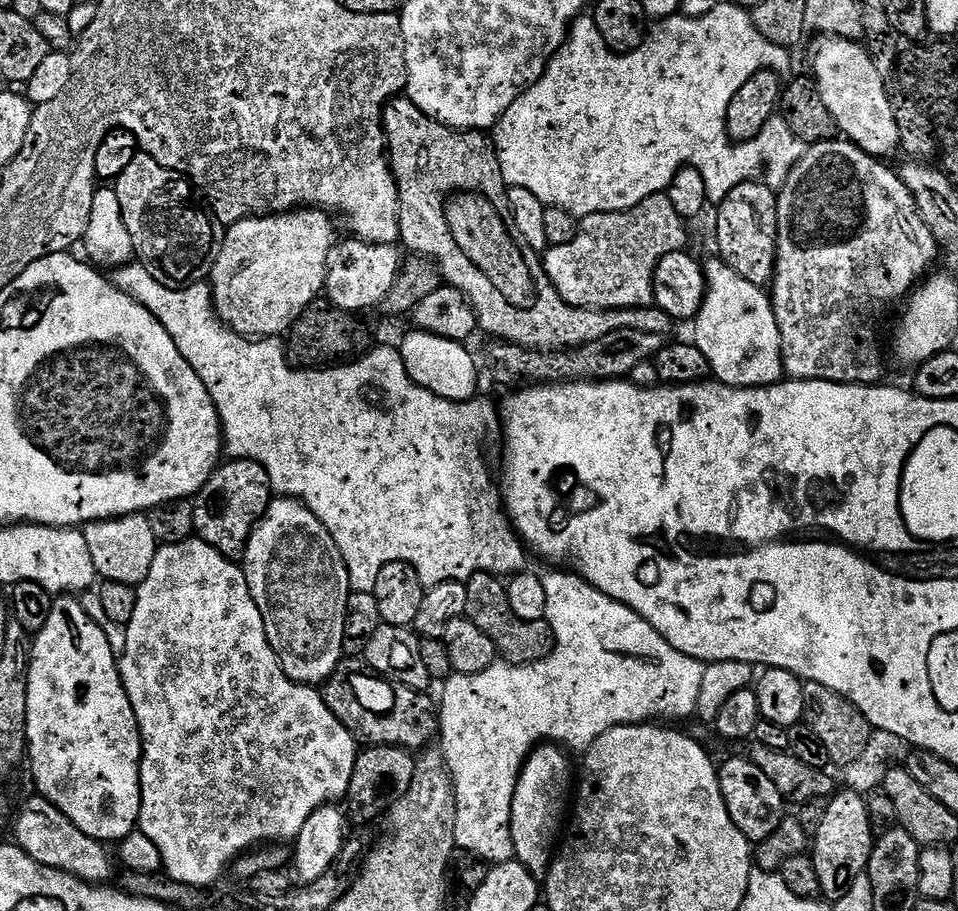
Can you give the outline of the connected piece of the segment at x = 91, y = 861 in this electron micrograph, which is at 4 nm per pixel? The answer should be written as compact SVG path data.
M35 798L24 809L18 812L18 822L15 825L15 843L22 851L42 866L52 867L54 870L65 871L66 874L74 875L88 884L104 886L109 883L112 876L112 860L101 841L90 838L66 818L50 801L43 798Z

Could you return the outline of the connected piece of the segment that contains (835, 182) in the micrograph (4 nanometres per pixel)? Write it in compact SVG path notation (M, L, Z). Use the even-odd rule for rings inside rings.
M839 138L826 141L824 144L811 145L802 159L796 163L794 170L788 175L788 181L779 189L776 209L778 210L778 242L776 243L776 270L772 274L770 295L774 318L778 322L778 330L782 338L782 354L784 370L794 380L825 380L835 384L870 384L879 385L884 376L884 356L880 353L880 336L872 325L872 316L884 312L888 304L895 300L903 301L913 291L914 286L929 275L932 263L938 255L936 240L920 217L916 209L915 198L904 185L895 171L887 168L887 163L877 157L863 152L857 144Z

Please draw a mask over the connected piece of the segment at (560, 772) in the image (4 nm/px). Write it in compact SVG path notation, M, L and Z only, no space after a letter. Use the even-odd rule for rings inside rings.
M547 743L535 748L521 770L518 786L514 790L510 814L514 858L537 878L543 877L551 866L554 849L566 824L564 811L567 808L569 811L570 797L574 792L574 768L572 772L572 764L568 759L569 753L557 745Z

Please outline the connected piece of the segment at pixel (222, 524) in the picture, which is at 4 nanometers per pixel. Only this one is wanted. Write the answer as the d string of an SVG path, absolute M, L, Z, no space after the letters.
M229 459L213 471L206 486L194 498L192 512L195 535L214 546L214 550L221 552L227 560L243 561L252 531L266 514L273 499L272 483L262 465L253 460Z

